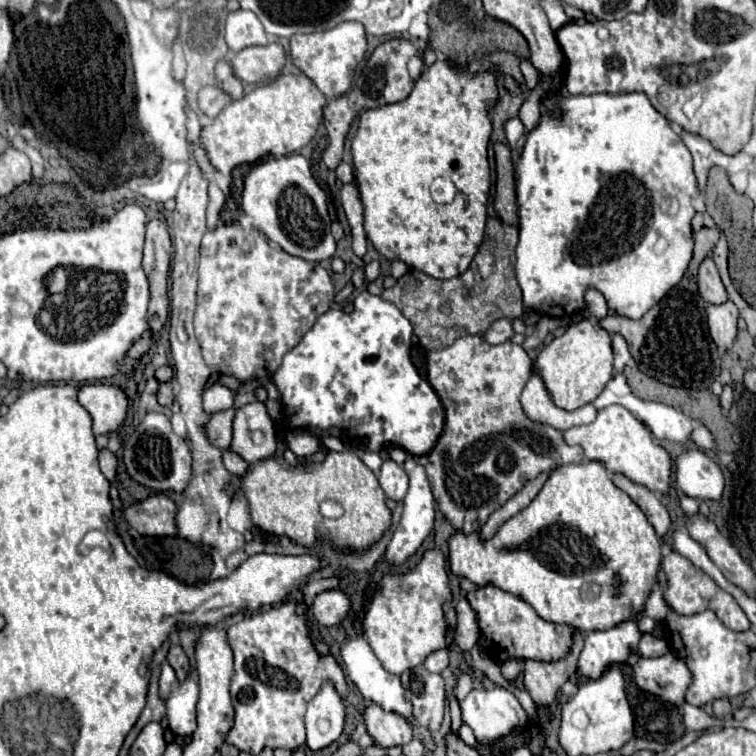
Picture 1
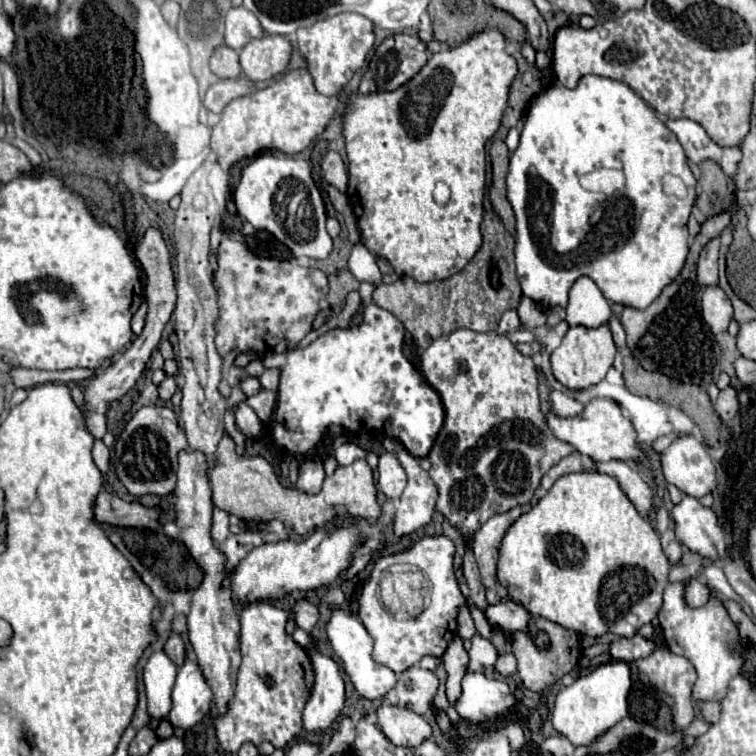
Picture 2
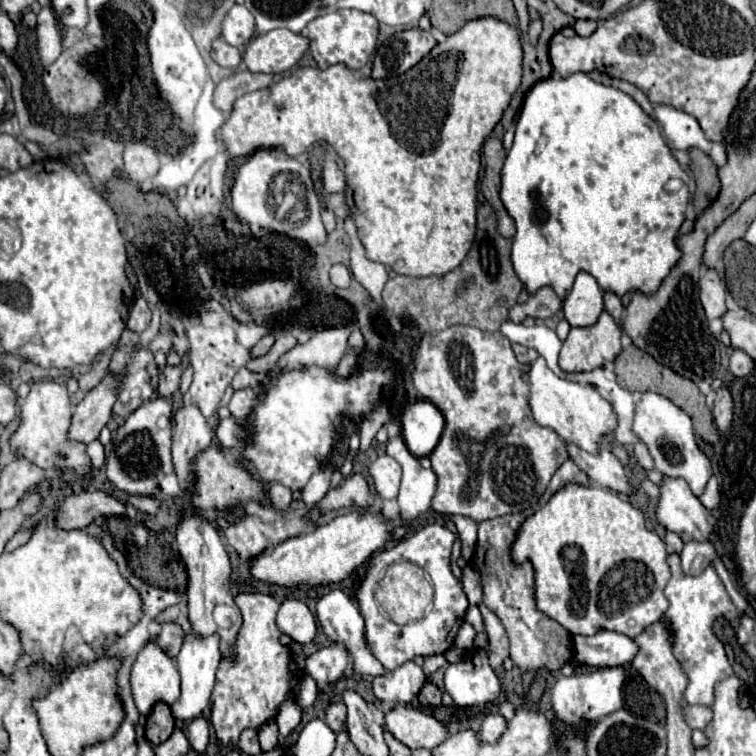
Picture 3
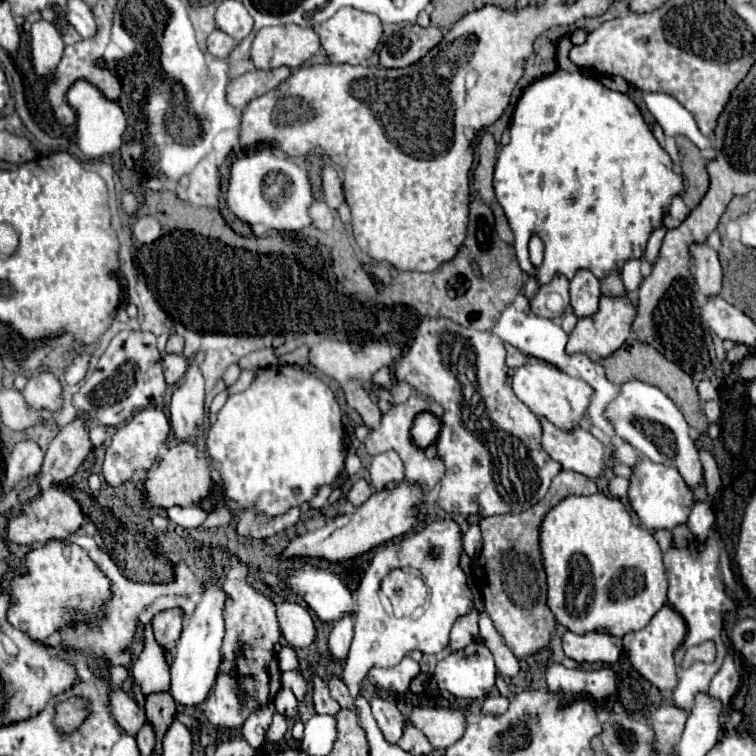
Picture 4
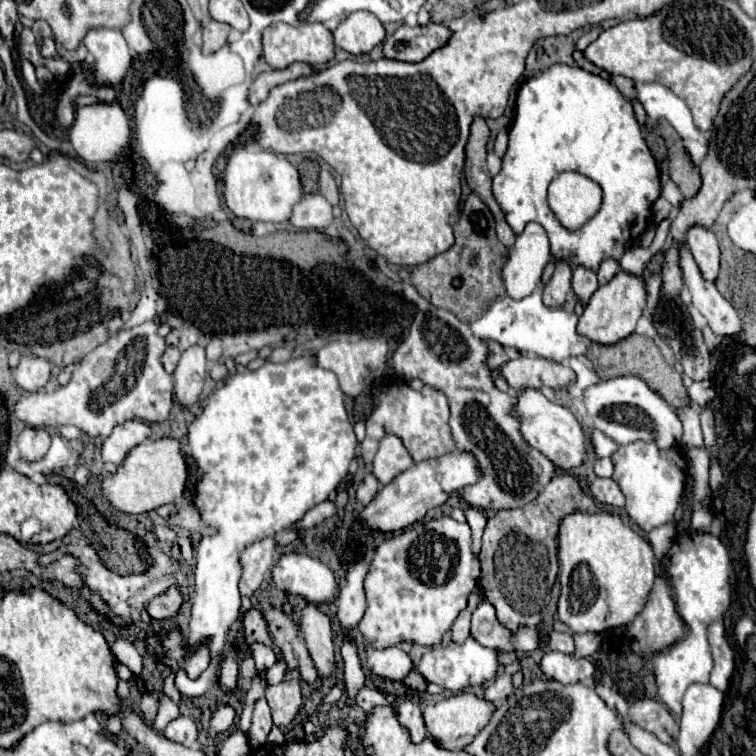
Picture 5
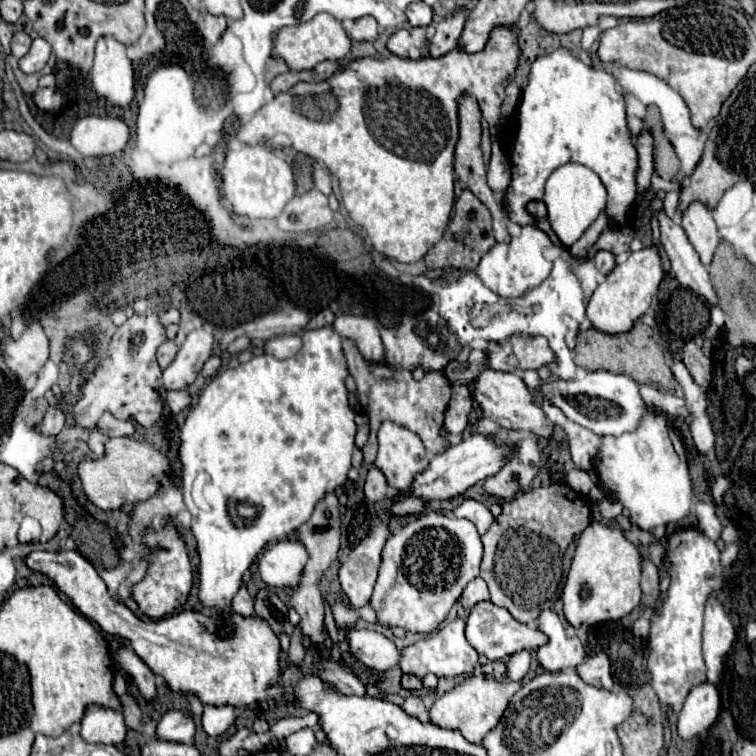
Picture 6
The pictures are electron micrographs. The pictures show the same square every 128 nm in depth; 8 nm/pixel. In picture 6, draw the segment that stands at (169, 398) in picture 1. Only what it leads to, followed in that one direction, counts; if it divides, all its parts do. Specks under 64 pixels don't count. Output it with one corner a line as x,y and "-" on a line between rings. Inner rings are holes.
166,340
166,342
158,348
158,354
156,354
160,368
166,368
166,366
176,358
176,352
178,352
176,344
174,344
172,340

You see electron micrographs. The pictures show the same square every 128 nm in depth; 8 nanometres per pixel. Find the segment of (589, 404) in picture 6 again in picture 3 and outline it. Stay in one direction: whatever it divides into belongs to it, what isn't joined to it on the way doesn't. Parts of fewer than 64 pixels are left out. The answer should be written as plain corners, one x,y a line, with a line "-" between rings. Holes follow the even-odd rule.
644,392
638,396
638,402
636,402
634,432
650,448
656,470
660,470
664,476
680,476
682,480
688,482
694,494
702,494
706,482
712,476
712,464
708,456
698,448
694,426
686,412
682,412
678,406
674,406
668,398
660,394

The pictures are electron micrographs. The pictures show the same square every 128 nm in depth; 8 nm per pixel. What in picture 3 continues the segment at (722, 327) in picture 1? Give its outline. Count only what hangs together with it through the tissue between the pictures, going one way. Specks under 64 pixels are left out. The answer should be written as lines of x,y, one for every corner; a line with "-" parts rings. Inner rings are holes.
704,268
702,278
700,278
700,302
704,306
706,318
716,320
728,312
726,308
726,288
722,280
718,278
716,270

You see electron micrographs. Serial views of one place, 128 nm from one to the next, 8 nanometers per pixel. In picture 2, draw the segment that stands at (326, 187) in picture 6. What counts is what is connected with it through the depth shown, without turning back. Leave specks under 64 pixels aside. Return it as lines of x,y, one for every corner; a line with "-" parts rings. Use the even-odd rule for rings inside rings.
328,152
324,158
322,158
322,174
324,174
324,180
334,184
340,192
346,190
346,184
348,184
348,170
340,158
340,154
336,152

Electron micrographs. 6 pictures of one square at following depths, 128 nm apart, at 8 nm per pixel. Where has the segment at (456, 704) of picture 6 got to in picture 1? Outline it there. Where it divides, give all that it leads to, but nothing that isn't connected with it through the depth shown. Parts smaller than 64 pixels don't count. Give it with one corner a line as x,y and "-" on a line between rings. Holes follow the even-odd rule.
370,704
368,708
364,708
362,720
368,734
382,748
404,746
414,738
414,728
400,714
386,712
378,704

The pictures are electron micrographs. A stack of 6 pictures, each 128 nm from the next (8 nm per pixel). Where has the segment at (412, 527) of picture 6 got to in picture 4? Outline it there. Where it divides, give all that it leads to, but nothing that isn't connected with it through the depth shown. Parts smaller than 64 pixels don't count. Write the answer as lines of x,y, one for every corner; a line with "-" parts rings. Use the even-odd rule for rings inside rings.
454,520
432,522
430,526
416,534
410,534
396,542
388,542
382,548
378,548
356,590
358,608
354,614
356,616
354,638
350,654
340,674
340,680
344,680
354,698
360,694
362,682
374,666
390,668
396,666
412,650
420,650
422,654
440,654
448,646
454,622
474,608
474,596
466,586
466,574
458,566
460,552
462,552
460,528
-
392,568
418,570
430,588
427,603
421,609
417,608
413,617
394,618
392,606
385,604
385,595
380,593
380,580

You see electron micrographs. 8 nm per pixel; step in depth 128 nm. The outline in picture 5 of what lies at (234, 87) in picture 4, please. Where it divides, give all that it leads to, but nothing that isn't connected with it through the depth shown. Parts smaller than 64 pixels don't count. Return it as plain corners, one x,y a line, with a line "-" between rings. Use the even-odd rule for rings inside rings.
290,64
288,68
282,68
282,70
270,70
270,72
262,72
254,78
252,86
250,86
250,92
248,92
248,102
250,104
260,104
268,92
278,86
278,84
284,84
284,82
290,82
290,80
296,80
300,76
308,76
312,74
312,66
308,64

